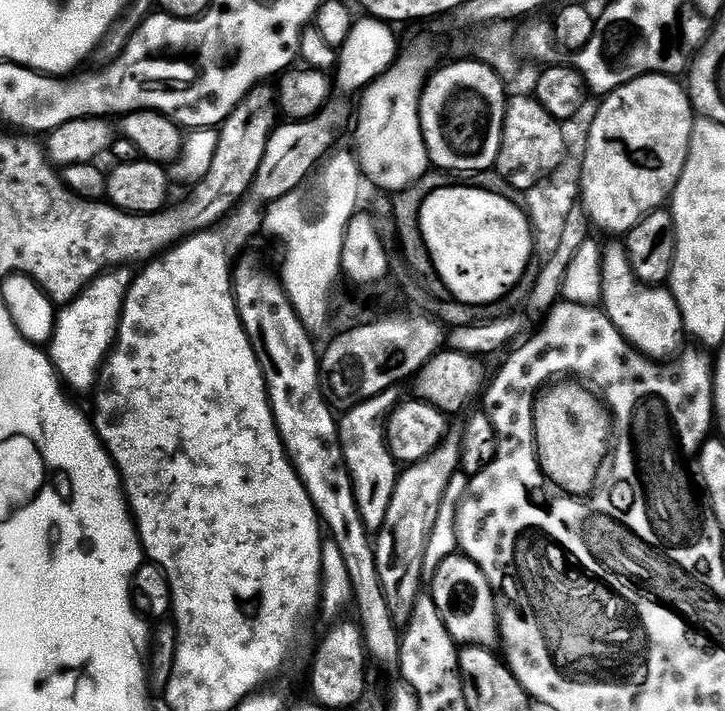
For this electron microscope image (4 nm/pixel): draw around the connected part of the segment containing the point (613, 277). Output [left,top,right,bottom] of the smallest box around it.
[600,244,685,362]

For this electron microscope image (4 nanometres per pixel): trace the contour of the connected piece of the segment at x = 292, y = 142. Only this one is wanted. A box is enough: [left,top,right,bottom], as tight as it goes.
[253,101,352,204]

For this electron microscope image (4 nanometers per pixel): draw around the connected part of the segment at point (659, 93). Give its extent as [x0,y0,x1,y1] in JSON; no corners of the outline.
[582,74,694,234]

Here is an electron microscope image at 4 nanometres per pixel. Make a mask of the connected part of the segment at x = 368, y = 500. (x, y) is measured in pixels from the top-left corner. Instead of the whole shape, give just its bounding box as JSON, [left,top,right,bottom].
[338,387,401,534]

